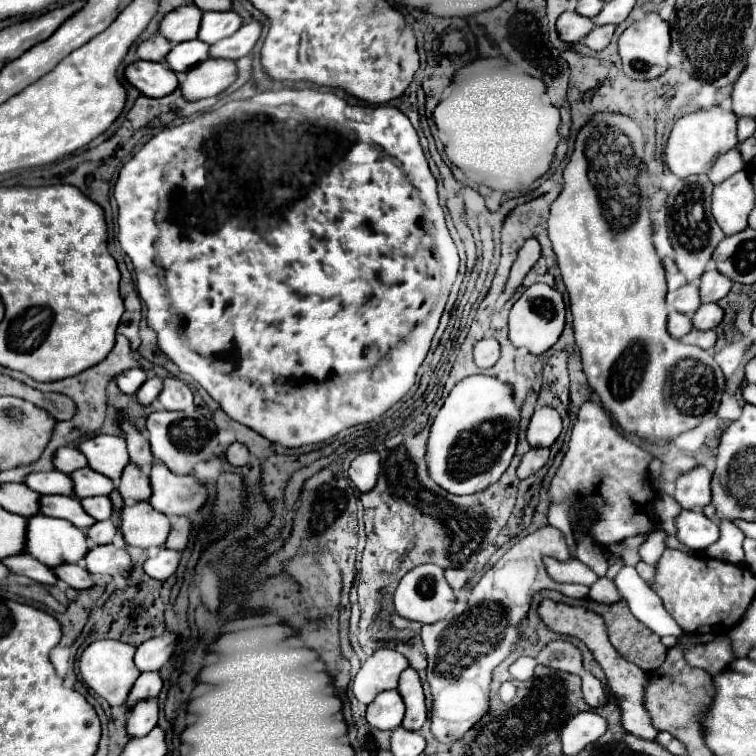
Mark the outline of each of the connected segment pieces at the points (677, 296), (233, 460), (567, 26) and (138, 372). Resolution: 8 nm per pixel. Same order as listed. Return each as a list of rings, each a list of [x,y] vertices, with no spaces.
[[[687,284],[687,286],[681,286],[681,288],[667,294],[667,308],[669,310],[677,310],[681,314],[691,316],[699,306],[701,306],[701,300],[697,294],[697,284]]]
[[[235,442],[235,444],[231,444],[231,446],[227,448],[225,458],[227,458],[227,462],[233,464],[233,466],[245,466],[245,464],[249,462],[249,450],[247,450],[243,444]]]
[[[563,12],[557,18],[557,32],[563,42],[581,42],[591,28],[593,22],[577,12]]]
[[[131,368],[117,376],[117,386],[123,394],[135,394],[145,380],[147,380],[147,372],[143,368]]]

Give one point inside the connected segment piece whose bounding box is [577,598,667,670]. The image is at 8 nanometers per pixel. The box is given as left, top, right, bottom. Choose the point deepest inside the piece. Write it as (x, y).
(632, 639)

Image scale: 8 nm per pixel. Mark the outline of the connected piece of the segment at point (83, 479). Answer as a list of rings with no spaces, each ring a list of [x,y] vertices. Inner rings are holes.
[[[81,468],[69,474],[73,480],[73,494],[75,498],[89,498],[89,496],[107,496],[113,490],[113,482],[103,474],[93,472],[91,468]]]

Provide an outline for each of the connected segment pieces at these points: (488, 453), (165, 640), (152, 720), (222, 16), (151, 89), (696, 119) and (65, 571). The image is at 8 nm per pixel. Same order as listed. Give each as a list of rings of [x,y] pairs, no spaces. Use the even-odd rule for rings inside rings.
[[[469,376],[461,380],[437,412],[429,442],[427,468],[435,484],[451,494],[475,494],[497,482],[507,470],[517,444],[519,410],[507,384],[493,376]]]
[[[165,632],[159,638],[151,638],[151,640],[143,642],[135,652],[137,670],[139,672],[159,670],[165,662],[169,662],[175,646],[177,646],[177,636],[171,632]]]
[[[157,700],[139,702],[129,712],[129,718],[127,718],[127,734],[129,734],[129,738],[147,736],[157,726],[157,714],[159,714]]]
[[[227,10],[227,12],[205,12],[201,16],[201,26],[197,38],[205,44],[213,44],[217,40],[223,40],[231,36],[241,26],[241,18]]]
[[[133,62],[125,68],[125,80],[135,86],[143,96],[149,98],[163,98],[177,88],[177,76],[165,68],[163,64],[155,62]]]
[[[715,106],[709,110],[685,114],[675,122],[665,146],[665,164],[677,178],[707,174],[715,160],[735,146],[737,146],[737,118],[733,118],[733,112]]]
[[[61,564],[53,568],[53,574],[71,588],[89,588],[95,582],[83,564]]]

